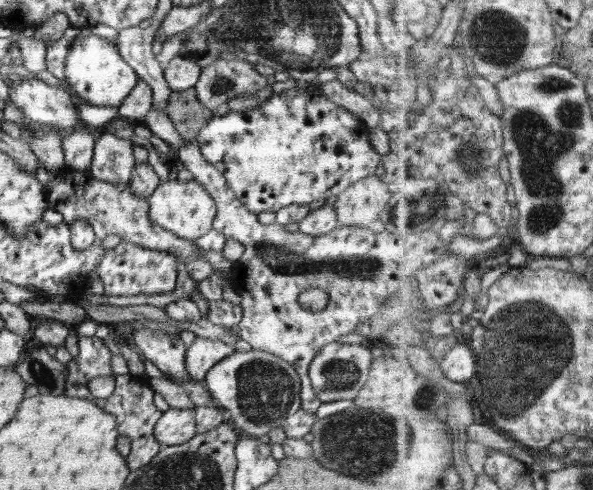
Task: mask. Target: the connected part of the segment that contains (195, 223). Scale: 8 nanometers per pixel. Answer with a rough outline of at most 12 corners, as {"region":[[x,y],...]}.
{"region":[[195,179],[161,183],[149,218],[194,242],[212,229],[216,204]]}

